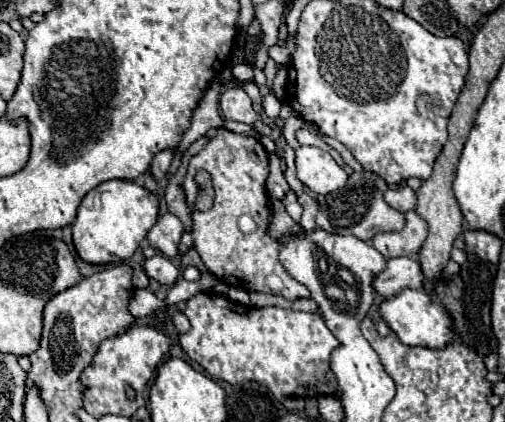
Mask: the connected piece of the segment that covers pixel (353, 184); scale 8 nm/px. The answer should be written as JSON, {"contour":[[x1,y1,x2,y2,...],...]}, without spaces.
{"contour":[[369,171,353,173,343,189,333,191,321,199,317,211,317,225,329,233,353,235,361,241,369,241,383,231,401,231,405,225,405,215,383,201,385,189,387,183,379,175]]}

